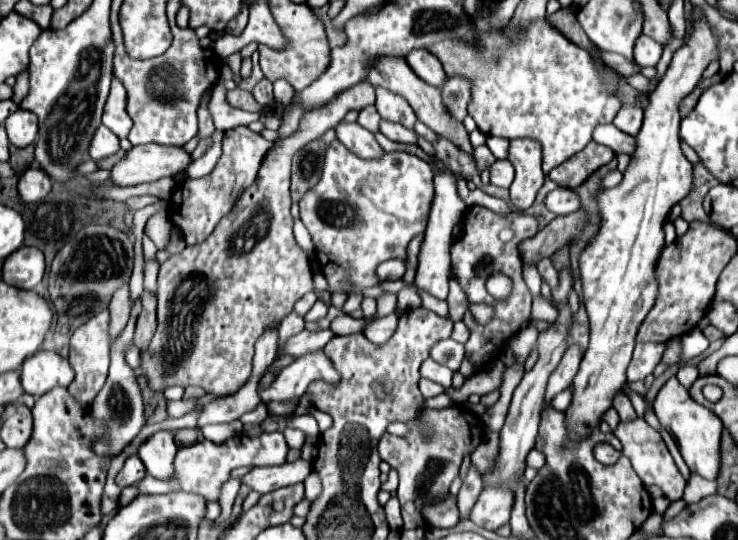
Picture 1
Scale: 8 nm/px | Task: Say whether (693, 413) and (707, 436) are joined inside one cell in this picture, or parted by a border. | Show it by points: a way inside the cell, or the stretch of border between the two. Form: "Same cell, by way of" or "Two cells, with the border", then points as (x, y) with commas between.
Same cell, by way of (703, 418)

